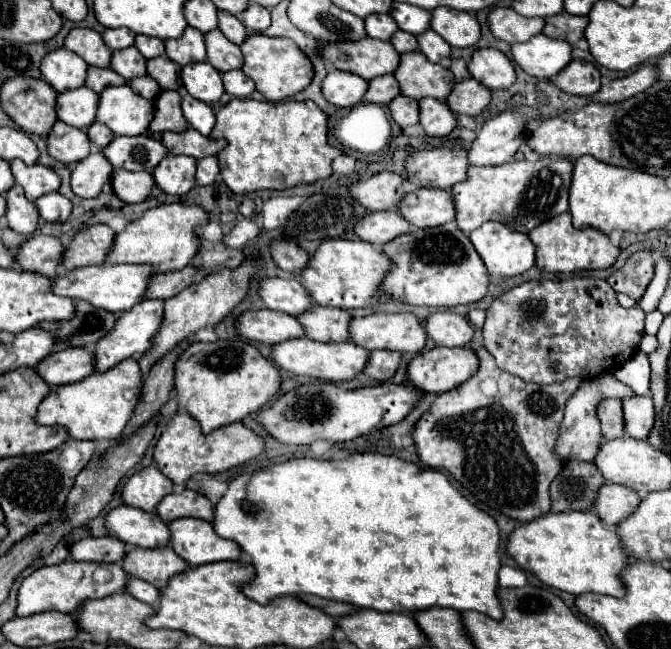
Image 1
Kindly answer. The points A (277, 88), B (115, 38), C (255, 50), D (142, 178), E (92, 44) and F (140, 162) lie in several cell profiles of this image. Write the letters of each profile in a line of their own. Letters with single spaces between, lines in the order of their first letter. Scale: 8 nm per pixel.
A C
B
D
E
F

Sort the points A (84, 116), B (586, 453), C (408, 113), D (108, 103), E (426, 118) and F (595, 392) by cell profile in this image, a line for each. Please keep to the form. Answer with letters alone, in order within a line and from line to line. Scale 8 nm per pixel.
A
B F
C
D
E

